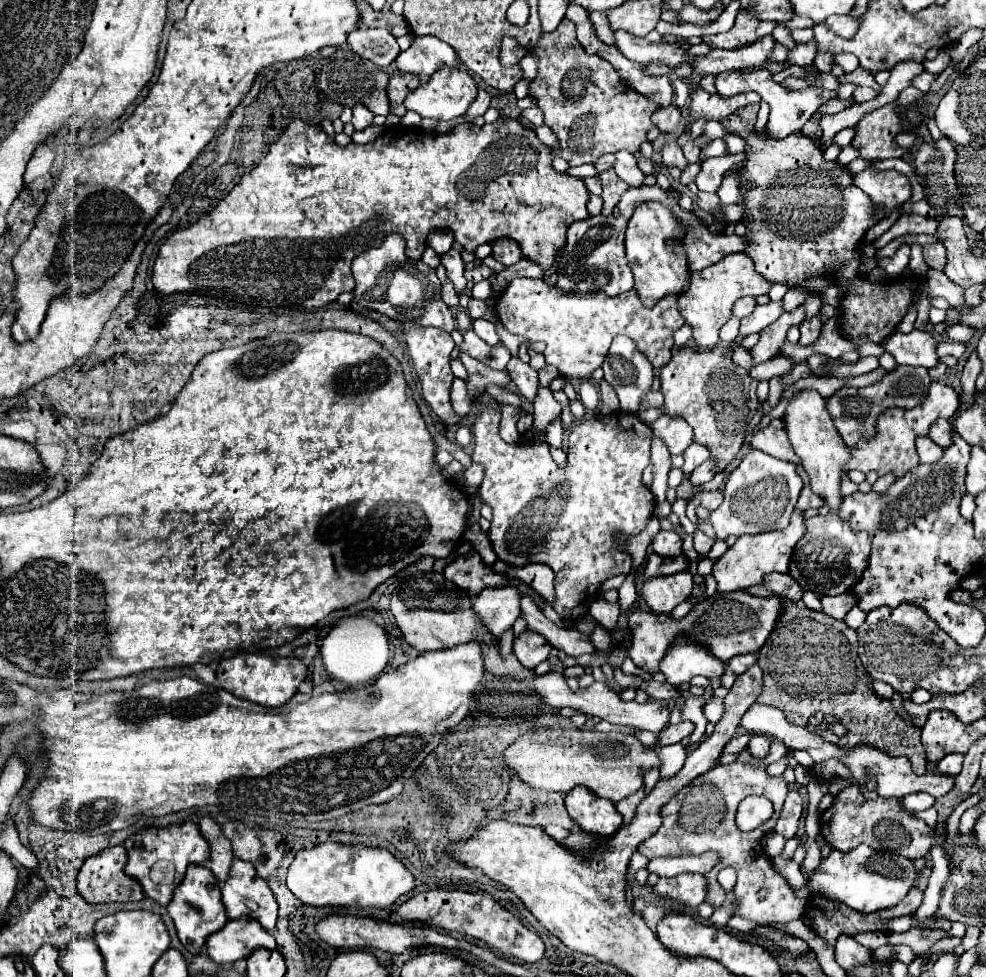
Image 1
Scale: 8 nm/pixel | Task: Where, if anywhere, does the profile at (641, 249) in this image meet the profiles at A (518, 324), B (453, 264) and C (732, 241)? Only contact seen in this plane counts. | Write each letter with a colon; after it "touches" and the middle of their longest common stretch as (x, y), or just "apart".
A: touches (654, 305)
B: apart
C: touches (683, 238)

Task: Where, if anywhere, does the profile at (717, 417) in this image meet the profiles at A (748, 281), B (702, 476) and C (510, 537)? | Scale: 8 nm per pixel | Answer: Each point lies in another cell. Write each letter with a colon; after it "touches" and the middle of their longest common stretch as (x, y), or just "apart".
A: touches (705, 348)
B: touches (715, 464)
C: touches (641, 419)

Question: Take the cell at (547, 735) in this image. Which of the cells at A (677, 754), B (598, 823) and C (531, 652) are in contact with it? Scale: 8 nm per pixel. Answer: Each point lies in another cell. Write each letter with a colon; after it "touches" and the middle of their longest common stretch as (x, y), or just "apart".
A: touches (657, 755)
B: touches (593, 793)
C: apart

